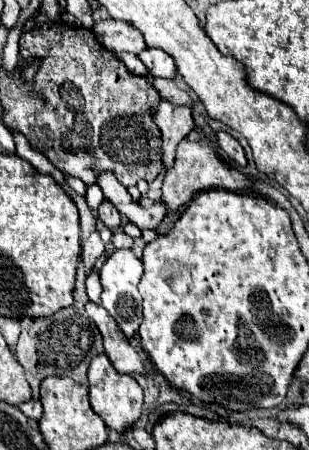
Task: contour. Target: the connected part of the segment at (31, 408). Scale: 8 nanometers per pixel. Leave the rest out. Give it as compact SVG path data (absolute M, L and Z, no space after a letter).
M26 401L26 403L20 403L18 409L26 415L26 417L32 417L32 419L40 419L42 417L42 405L40 401Z

